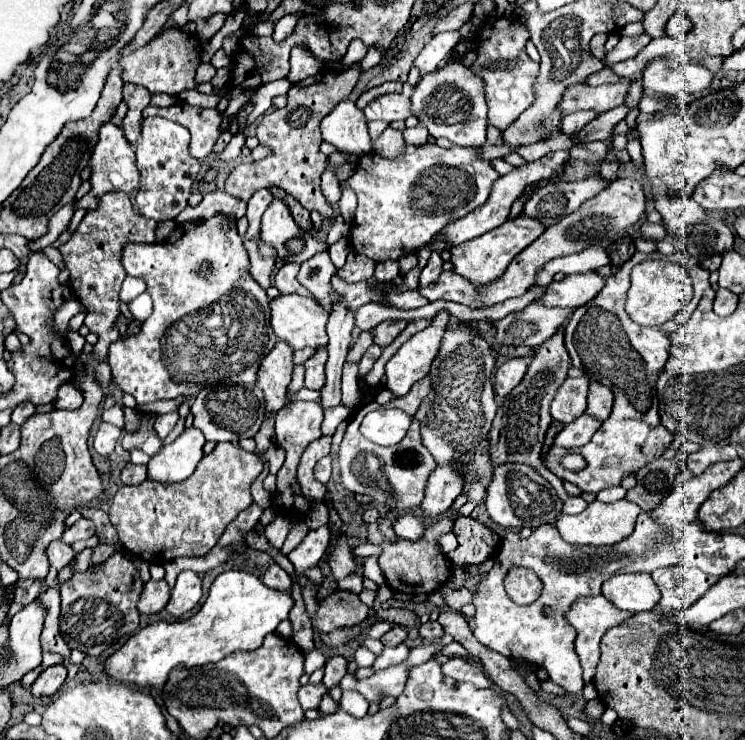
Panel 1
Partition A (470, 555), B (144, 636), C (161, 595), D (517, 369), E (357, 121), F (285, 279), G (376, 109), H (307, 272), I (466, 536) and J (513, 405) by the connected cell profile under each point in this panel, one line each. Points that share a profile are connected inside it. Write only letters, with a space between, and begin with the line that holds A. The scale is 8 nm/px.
A I
B
C
D
E
F
G
H
J

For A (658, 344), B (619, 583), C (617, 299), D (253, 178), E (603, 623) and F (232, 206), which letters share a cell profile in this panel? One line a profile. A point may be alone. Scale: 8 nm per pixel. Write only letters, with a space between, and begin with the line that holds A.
A C
B
D
E
F

